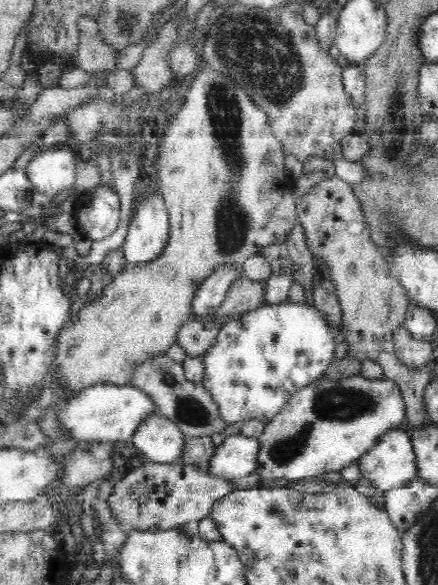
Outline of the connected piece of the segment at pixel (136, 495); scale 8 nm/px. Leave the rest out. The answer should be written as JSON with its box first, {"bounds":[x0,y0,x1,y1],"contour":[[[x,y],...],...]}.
{"bounds":[107,462,234,530],"contour":[[[146,462],[126,475],[116,475],[113,493],[107,503],[118,521],[132,530],[167,530],[196,525],[210,516],[212,505],[234,489],[234,480],[225,480],[202,471],[195,464],[161,464]]]}

